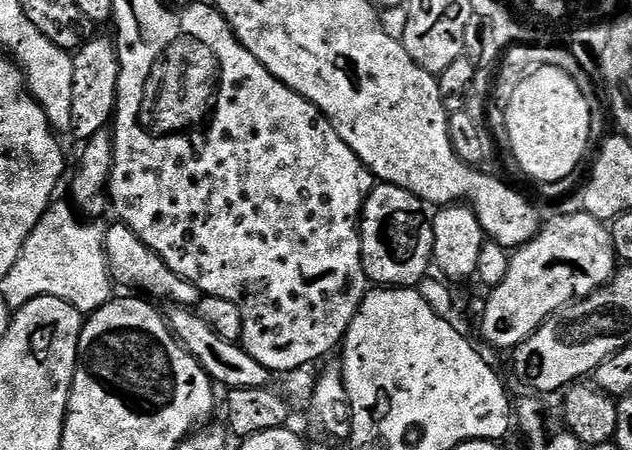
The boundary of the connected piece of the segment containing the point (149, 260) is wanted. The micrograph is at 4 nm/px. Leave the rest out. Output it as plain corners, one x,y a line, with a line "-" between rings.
113,221
110,227
104,228
104,233
109,276
113,278
113,282
118,288
130,287
133,290
130,292
144,293
154,300
170,299
168,302
175,307
193,309
201,302
203,298
201,290
195,285
191,285
191,281
179,277
179,273
167,269
167,261
163,261
163,257
159,257
159,253
155,253
150,247
143,245
143,241
139,241
139,237
127,224

